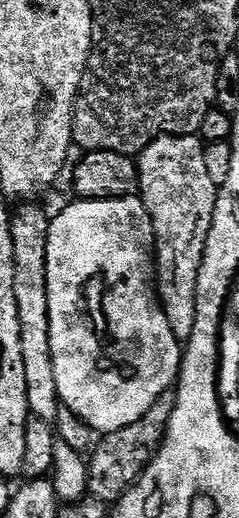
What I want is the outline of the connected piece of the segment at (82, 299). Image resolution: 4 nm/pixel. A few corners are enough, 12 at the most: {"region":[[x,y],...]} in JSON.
{"region":[[136,196],[51,217],[60,403],[99,434],[180,374]]}

